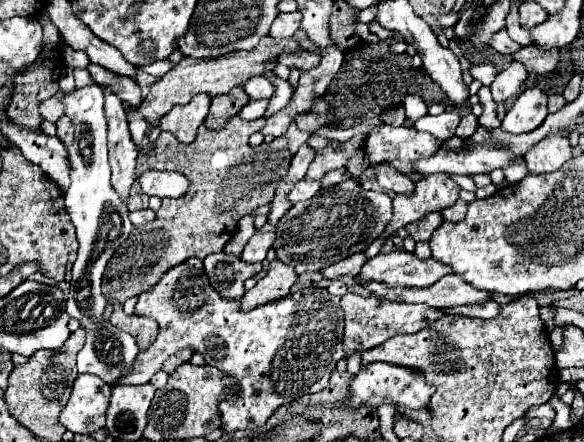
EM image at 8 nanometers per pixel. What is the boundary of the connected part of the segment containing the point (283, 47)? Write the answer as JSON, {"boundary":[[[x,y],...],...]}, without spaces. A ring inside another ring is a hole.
{"boundary":[[[264,36],[256,48],[248,50],[236,50],[218,58],[182,58],[178,62],[176,68],[172,68],[168,74],[164,74],[160,78],[160,82],[156,82],[150,88],[150,94],[146,100],[142,100],[142,104],[138,106],[138,110],[144,114],[146,122],[158,122],[168,110],[172,110],[178,104],[188,104],[192,100],[192,96],[204,92],[210,96],[218,96],[218,94],[226,94],[236,86],[244,86],[244,82],[248,82],[254,76],[262,76],[266,70],[266,62],[270,60],[278,60],[280,54],[290,54],[290,52],[300,52],[304,50],[294,38],[284,38],[284,40],[276,40],[272,36]]]}

